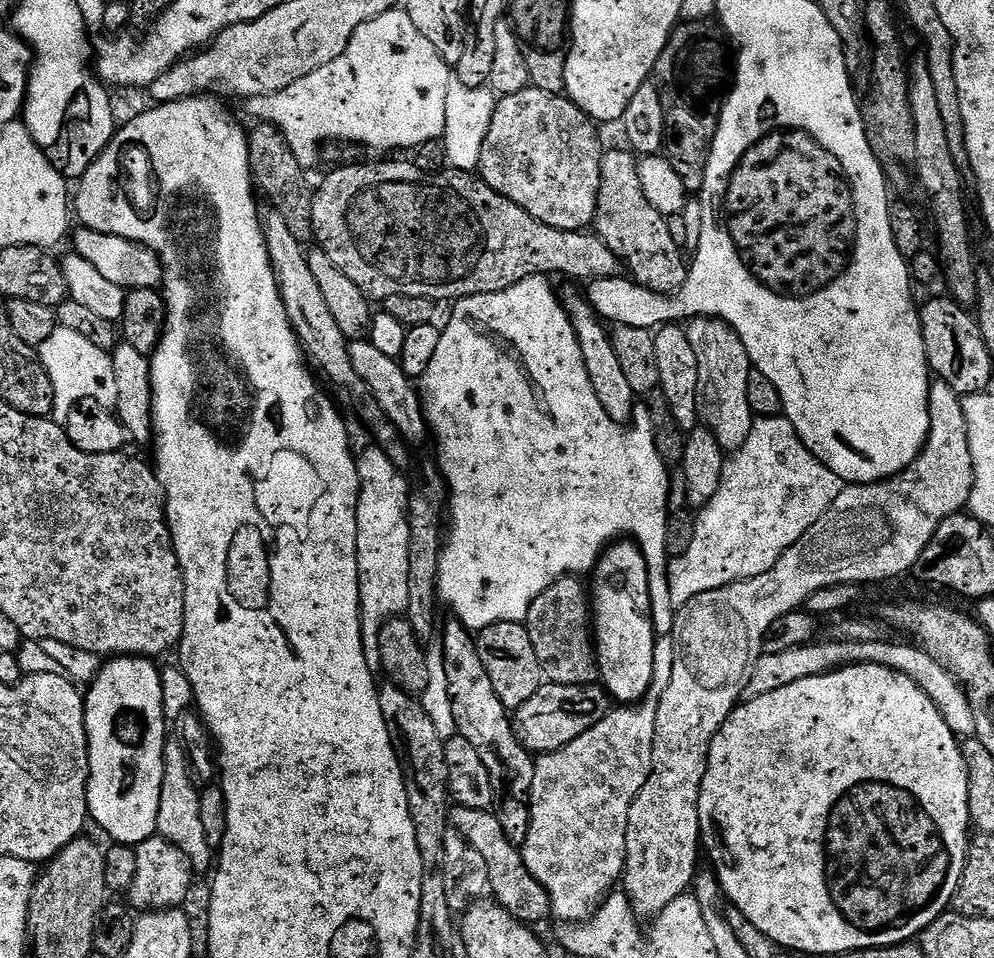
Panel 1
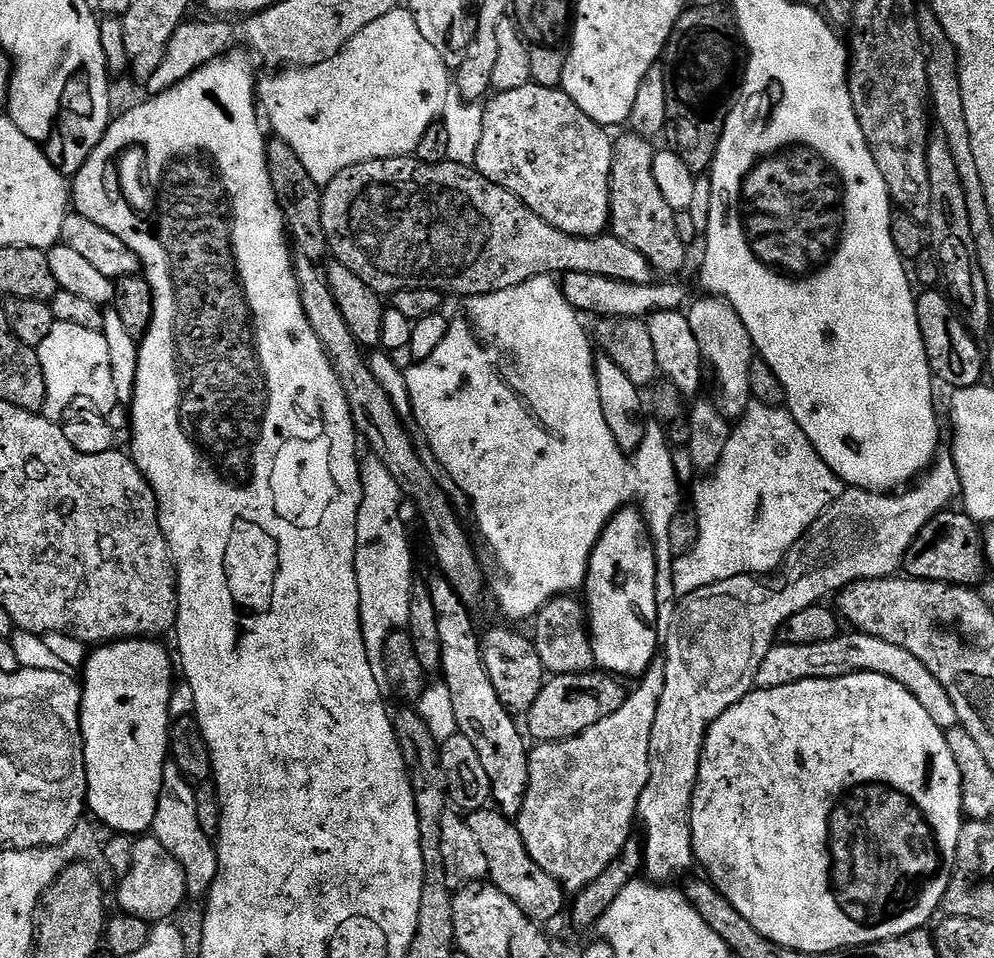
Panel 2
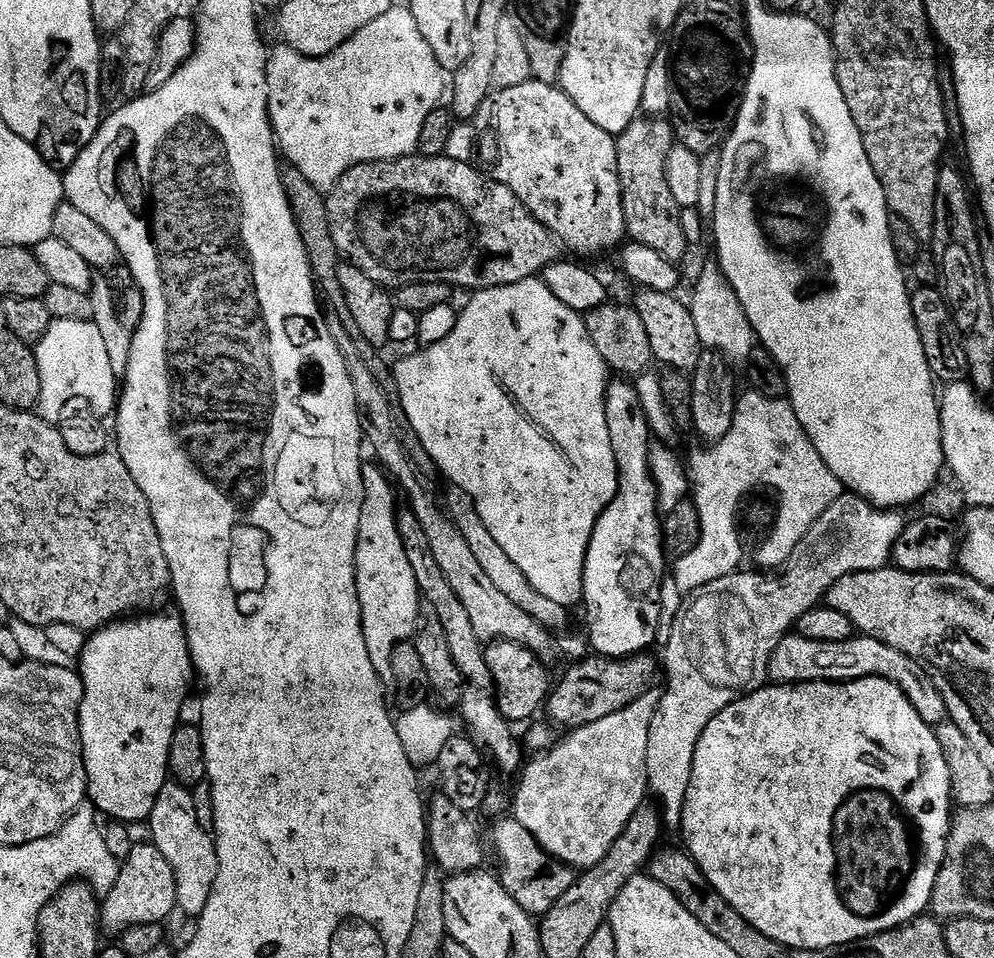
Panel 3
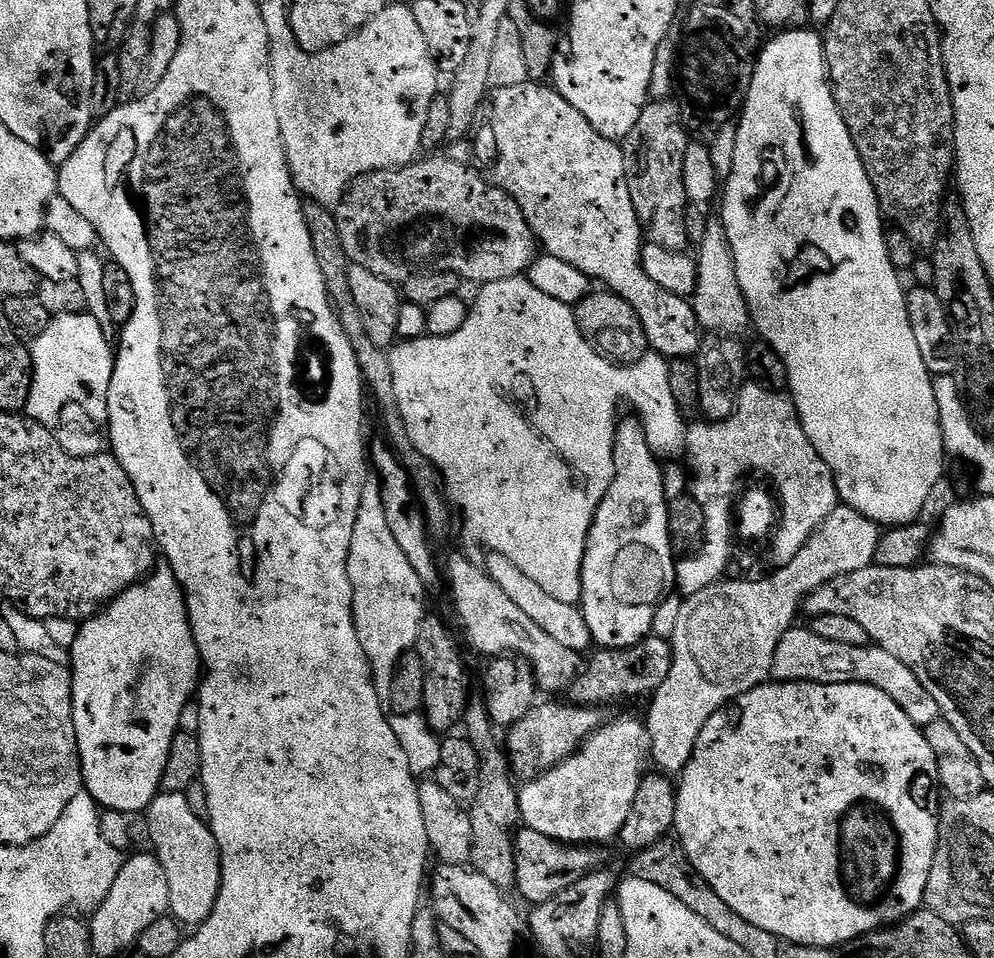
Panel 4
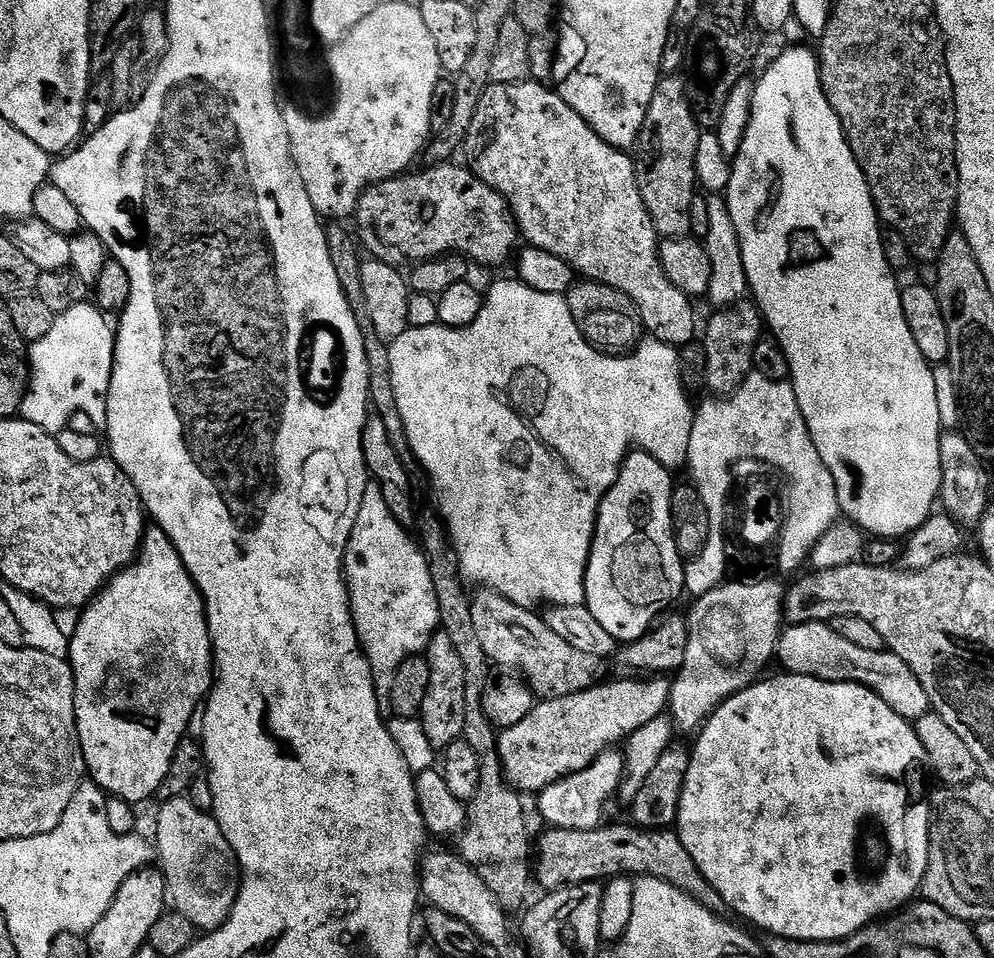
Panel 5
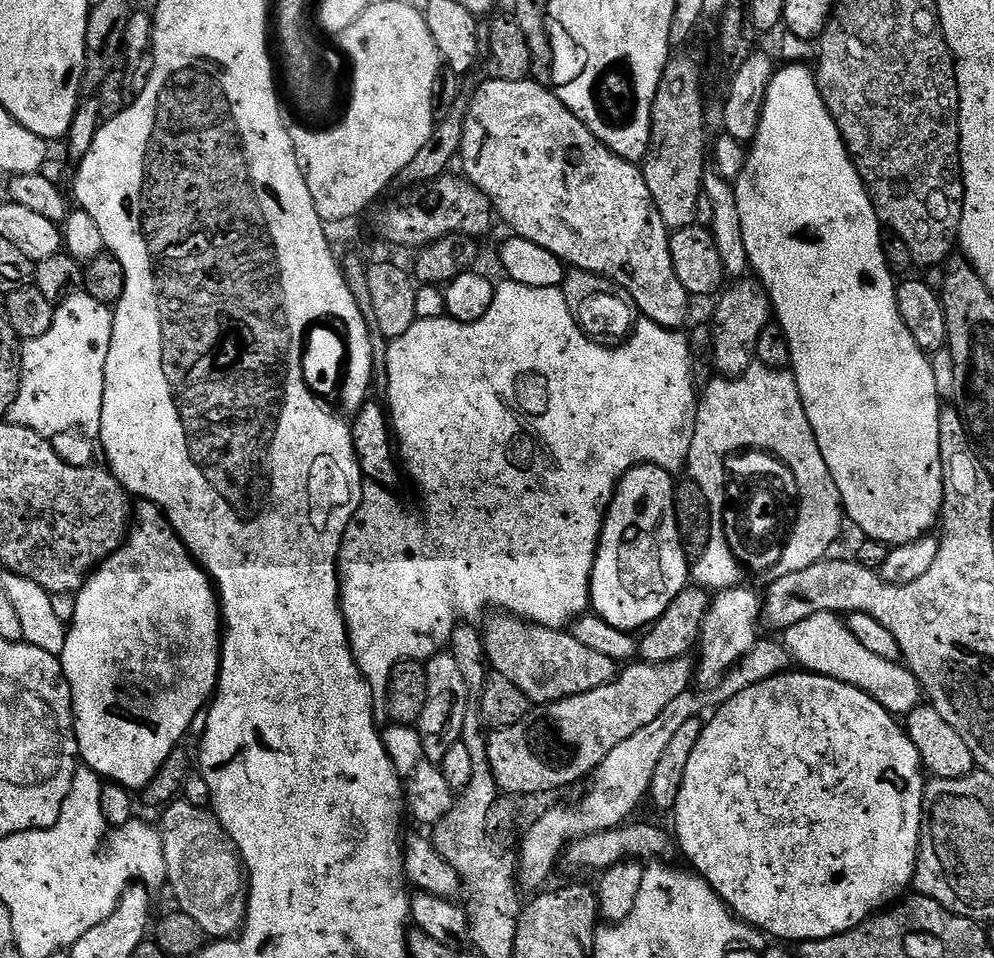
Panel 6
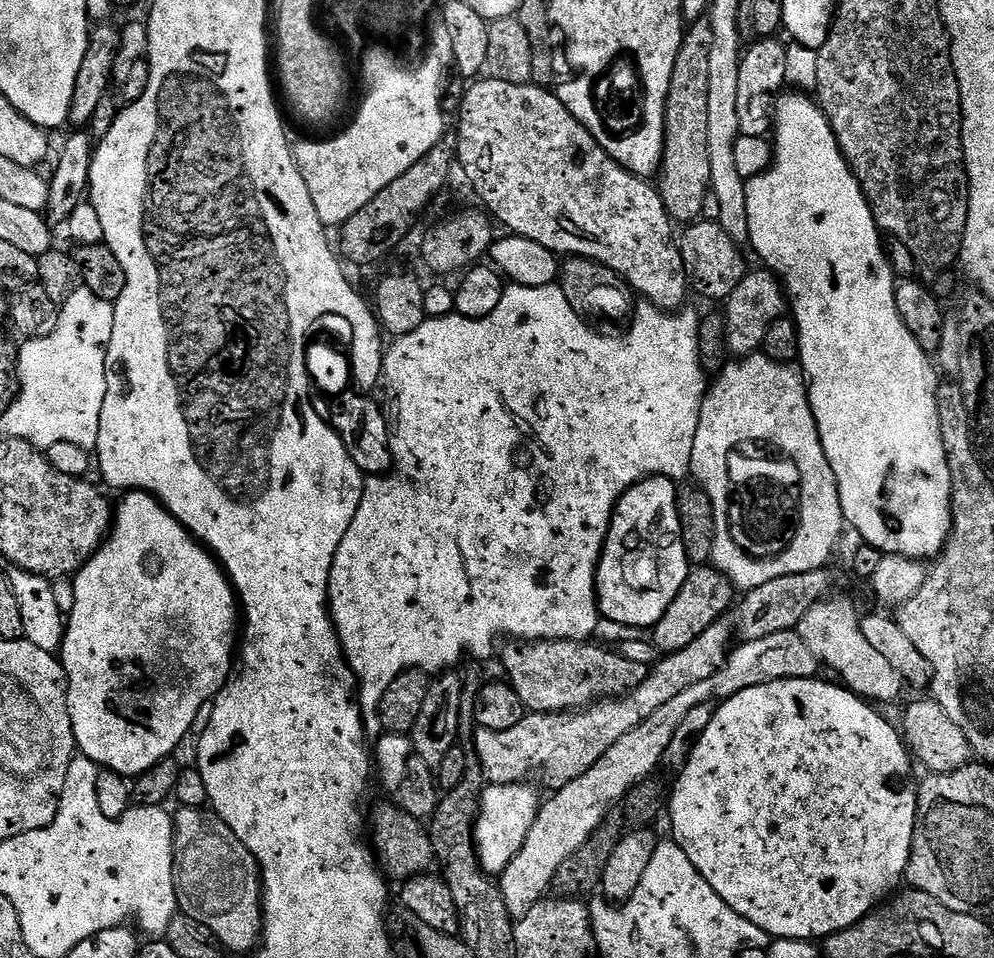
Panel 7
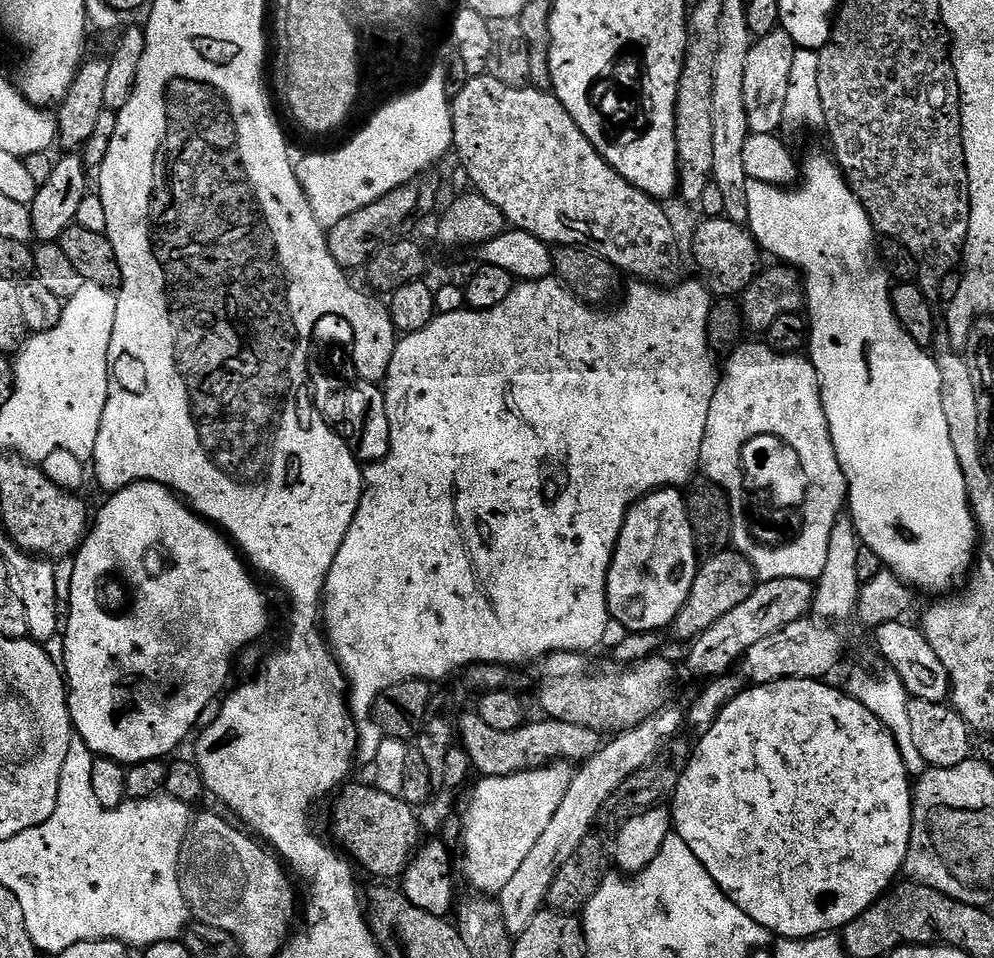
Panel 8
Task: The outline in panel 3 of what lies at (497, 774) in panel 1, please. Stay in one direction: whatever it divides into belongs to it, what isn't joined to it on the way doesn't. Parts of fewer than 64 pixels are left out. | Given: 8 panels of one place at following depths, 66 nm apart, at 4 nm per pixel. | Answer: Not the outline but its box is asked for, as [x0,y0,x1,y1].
[396,506,526,773]

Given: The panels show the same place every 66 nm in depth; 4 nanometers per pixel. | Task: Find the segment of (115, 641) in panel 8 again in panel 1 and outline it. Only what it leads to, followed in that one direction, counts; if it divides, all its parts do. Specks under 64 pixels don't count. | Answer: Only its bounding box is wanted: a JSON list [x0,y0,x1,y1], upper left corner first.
[84,656,170,846]

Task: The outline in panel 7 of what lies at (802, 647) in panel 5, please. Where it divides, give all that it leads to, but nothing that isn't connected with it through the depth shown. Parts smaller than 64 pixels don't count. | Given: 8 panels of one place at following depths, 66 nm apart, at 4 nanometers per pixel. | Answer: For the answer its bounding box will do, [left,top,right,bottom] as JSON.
[795,596,906,702]

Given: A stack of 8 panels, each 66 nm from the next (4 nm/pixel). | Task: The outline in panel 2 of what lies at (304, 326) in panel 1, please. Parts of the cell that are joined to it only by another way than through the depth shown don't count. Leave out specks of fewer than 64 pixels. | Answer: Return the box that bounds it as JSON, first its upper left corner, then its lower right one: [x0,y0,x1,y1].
[294,255,484,600]

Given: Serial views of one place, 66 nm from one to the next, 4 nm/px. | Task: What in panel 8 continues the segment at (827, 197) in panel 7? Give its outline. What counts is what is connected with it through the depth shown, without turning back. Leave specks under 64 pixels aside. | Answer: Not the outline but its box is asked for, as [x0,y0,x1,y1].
[746,156,978,594]

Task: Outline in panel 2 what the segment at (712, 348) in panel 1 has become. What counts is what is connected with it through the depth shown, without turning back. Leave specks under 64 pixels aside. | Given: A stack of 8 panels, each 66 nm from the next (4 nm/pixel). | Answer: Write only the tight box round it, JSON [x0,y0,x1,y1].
[686,294,754,418]

